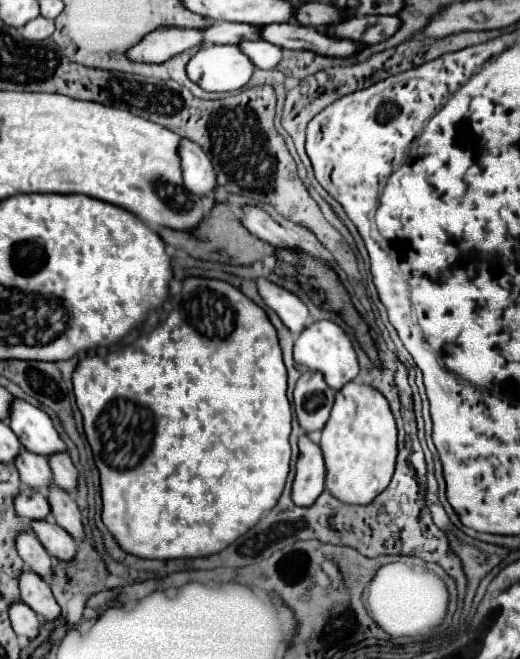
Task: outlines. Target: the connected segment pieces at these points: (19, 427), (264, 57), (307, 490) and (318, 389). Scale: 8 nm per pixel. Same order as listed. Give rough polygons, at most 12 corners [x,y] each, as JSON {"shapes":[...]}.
{"shapes":[[[23,399],[9,427],[29,451],[67,449],[49,415]],[[241,41],[239,49],[259,69],[273,69],[283,49],[267,41]],[[301,435],[291,501],[309,507],[325,491],[319,445]],[[317,371],[299,377],[293,397],[299,425],[321,431],[335,391]]]}

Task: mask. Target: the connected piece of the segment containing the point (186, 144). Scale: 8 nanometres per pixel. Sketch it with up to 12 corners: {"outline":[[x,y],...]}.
{"outline":[[181,139],[183,181],[195,195],[213,197],[217,173],[207,153]]}

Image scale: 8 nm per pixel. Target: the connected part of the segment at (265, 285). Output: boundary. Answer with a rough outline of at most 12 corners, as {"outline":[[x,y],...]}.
{"outline":[[257,279],[259,295],[299,335],[307,307],[283,287]]}

